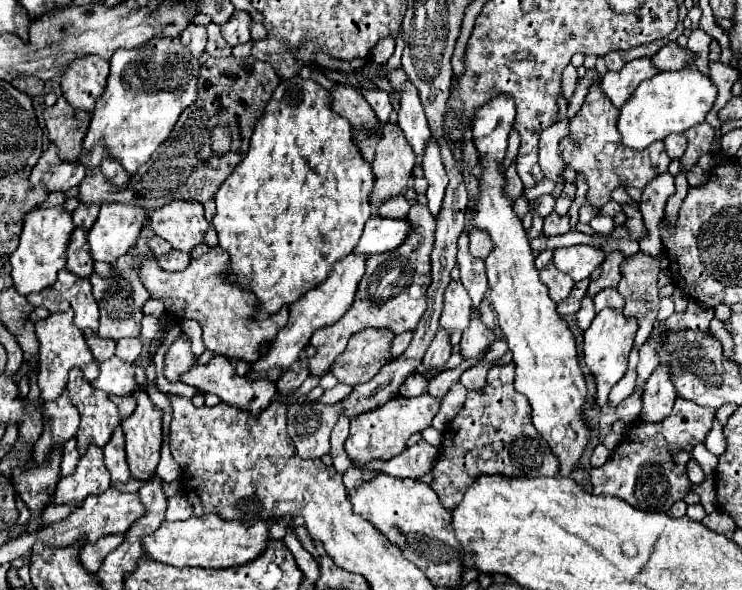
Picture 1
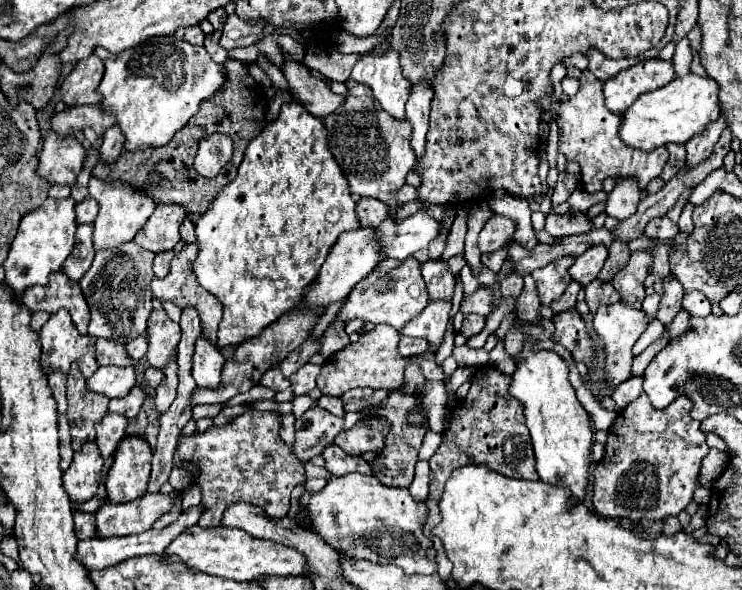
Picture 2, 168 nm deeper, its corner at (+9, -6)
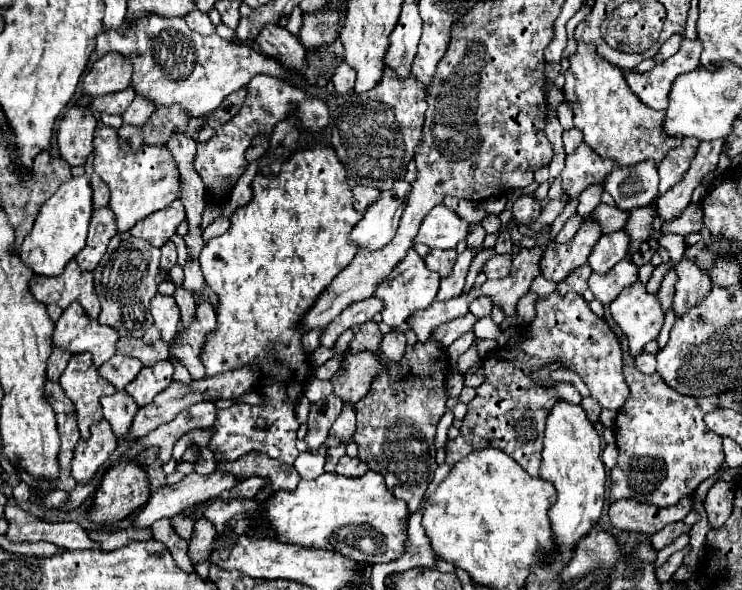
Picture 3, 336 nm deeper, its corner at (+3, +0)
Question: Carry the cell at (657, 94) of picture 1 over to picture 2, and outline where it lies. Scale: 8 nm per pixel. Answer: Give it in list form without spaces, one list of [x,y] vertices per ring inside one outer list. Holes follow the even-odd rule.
[[[690,73],[682,79],[672,79],[668,85],[656,91],[642,93],[634,105],[624,111],[618,131],[620,139],[628,147],[652,151],[666,143],[686,143],[692,135],[700,133],[708,121],[716,119],[718,113],[718,83],[710,77]]]

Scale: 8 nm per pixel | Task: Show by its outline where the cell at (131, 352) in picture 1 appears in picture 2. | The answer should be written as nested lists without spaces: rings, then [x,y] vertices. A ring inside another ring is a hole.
[[[136,337],[134,341],[130,341],[128,345],[126,345],[126,351],[128,351],[128,355],[132,355],[132,359],[142,359],[144,355],[146,355],[146,349],[148,349],[148,341],[146,341],[146,337]]]

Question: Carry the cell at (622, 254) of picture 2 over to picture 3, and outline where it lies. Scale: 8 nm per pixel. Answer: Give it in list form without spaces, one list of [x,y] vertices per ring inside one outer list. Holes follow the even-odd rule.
[[[648,205],[648,207],[640,207],[640,209],[630,211],[630,225],[626,225],[626,233],[632,239],[630,255],[638,251],[640,243],[648,241],[648,237],[652,233],[654,217],[656,217],[656,205]]]

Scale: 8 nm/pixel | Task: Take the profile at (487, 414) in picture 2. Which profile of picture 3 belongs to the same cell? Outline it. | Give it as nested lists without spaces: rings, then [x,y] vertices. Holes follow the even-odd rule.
[[[554,291],[548,297],[536,299],[536,317],[522,329],[522,339],[516,345],[498,347],[488,357],[484,357],[482,361],[484,383],[476,389],[476,397],[468,403],[468,415],[462,421],[460,435],[448,441],[446,463],[452,467],[460,459],[470,455],[472,451],[480,451],[486,447],[498,447],[504,453],[508,453],[524,471],[528,471],[532,477],[538,477],[538,469],[542,463],[542,449],[544,449],[542,439],[544,439],[544,429],[546,429],[546,417],[560,397],[556,395],[554,389],[548,389],[542,383],[536,383],[530,375],[532,371],[538,371],[550,363],[562,363],[566,369],[576,371],[602,408],[620,409],[628,398],[629,387],[622,377],[622,349],[612,329],[598,315],[590,311],[582,295],[574,291],[560,295],[558,291]]]

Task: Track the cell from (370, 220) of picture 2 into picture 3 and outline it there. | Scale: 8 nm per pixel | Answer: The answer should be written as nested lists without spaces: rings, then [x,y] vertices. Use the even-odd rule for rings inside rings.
[[[356,185],[354,189],[352,189],[352,195],[354,195],[354,209],[356,211],[360,211],[360,213],[364,213],[366,211],[366,207],[378,197],[378,189],[374,189],[374,187],[362,187],[362,185]]]

